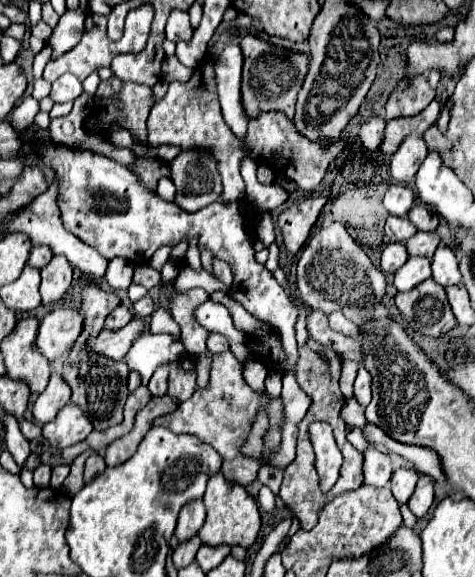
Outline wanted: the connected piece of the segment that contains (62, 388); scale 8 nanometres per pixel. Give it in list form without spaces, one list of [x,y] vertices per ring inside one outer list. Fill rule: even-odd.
[[[52,374],[46,390],[36,398],[32,414],[36,422],[46,424],[54,420],[58,410],[70,402],[70,386],[62,380],[60,374]]]

